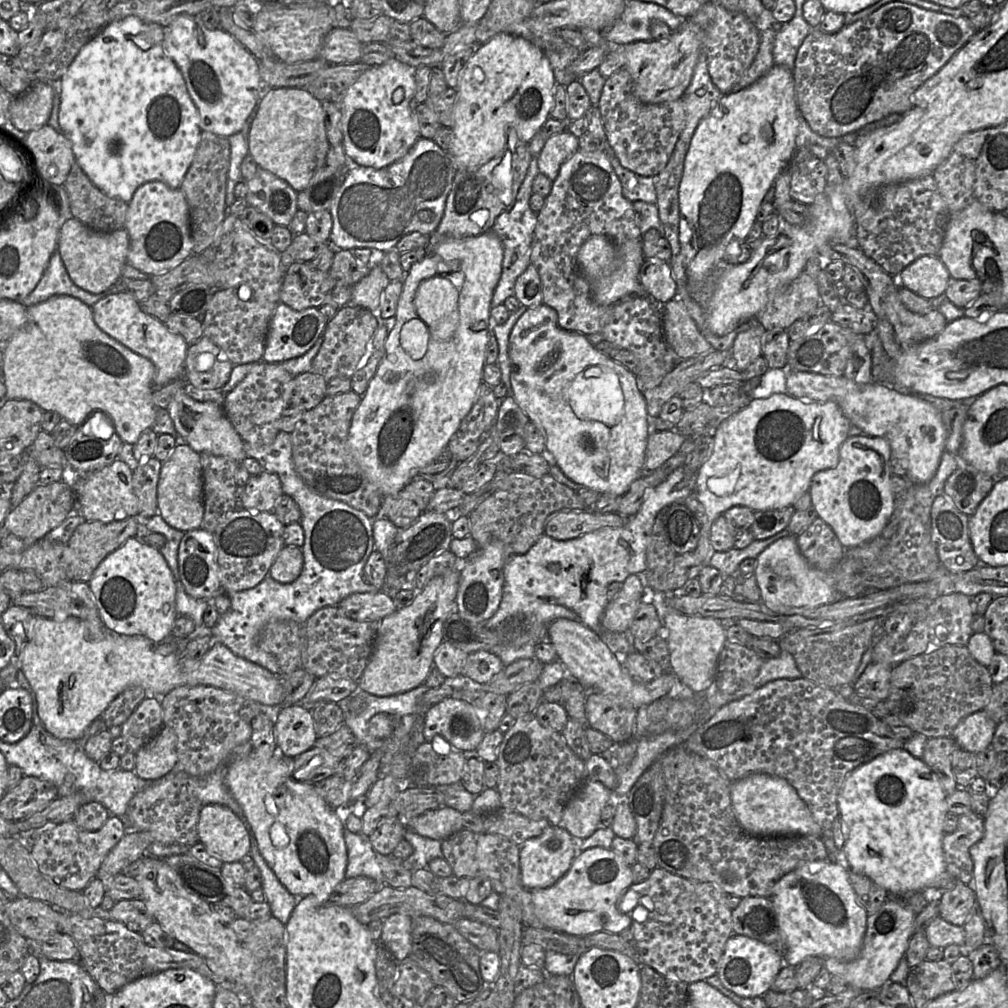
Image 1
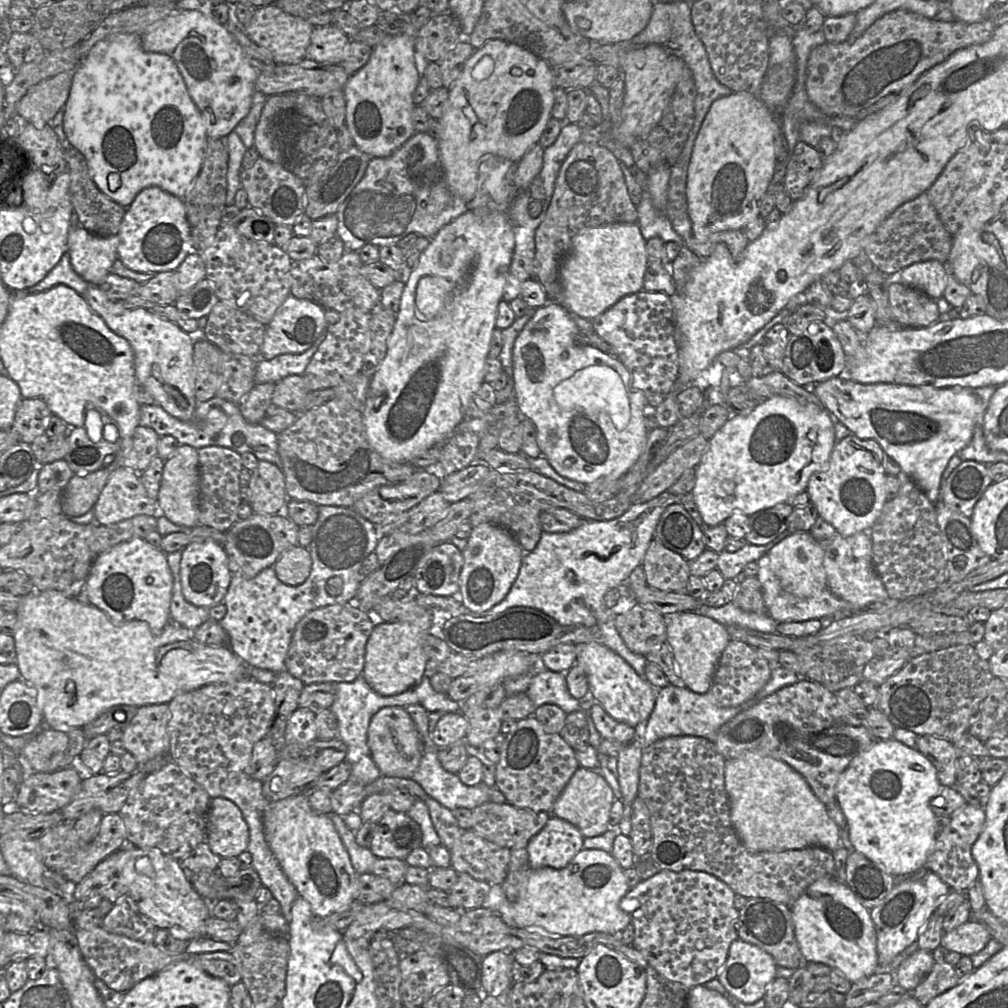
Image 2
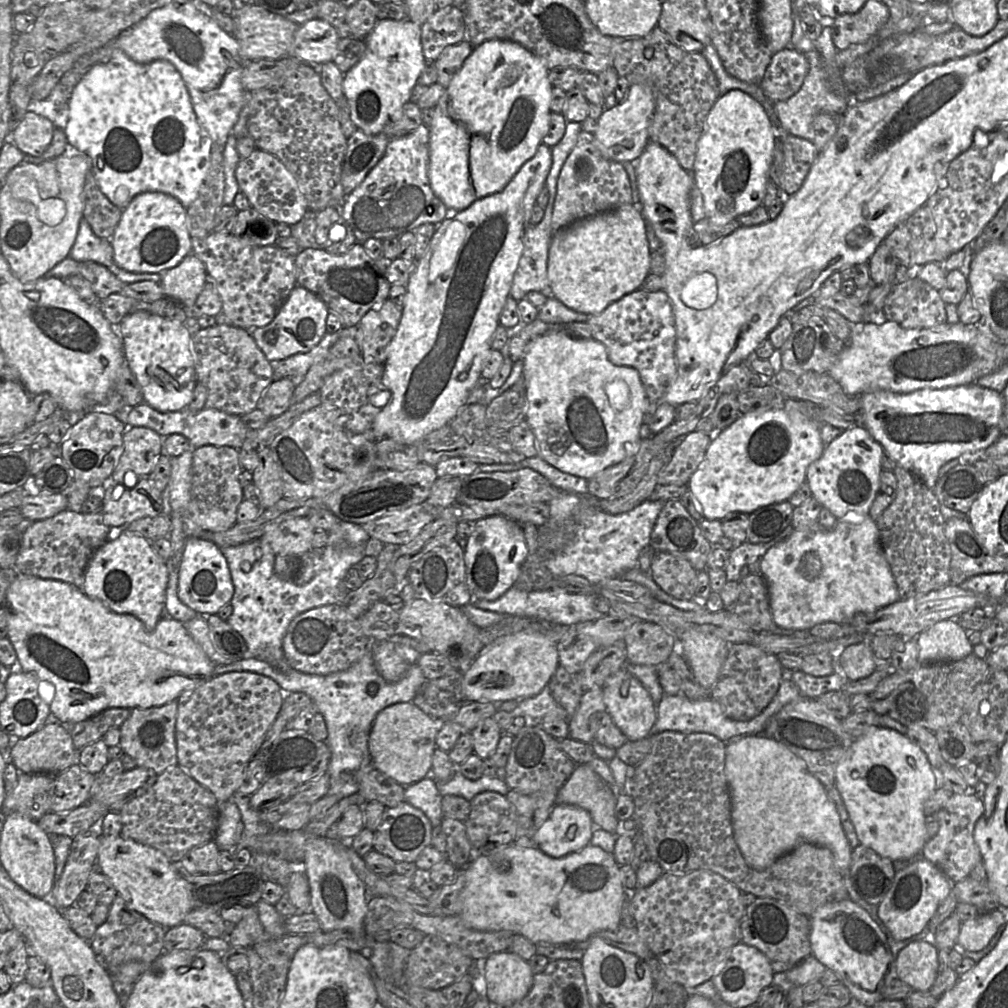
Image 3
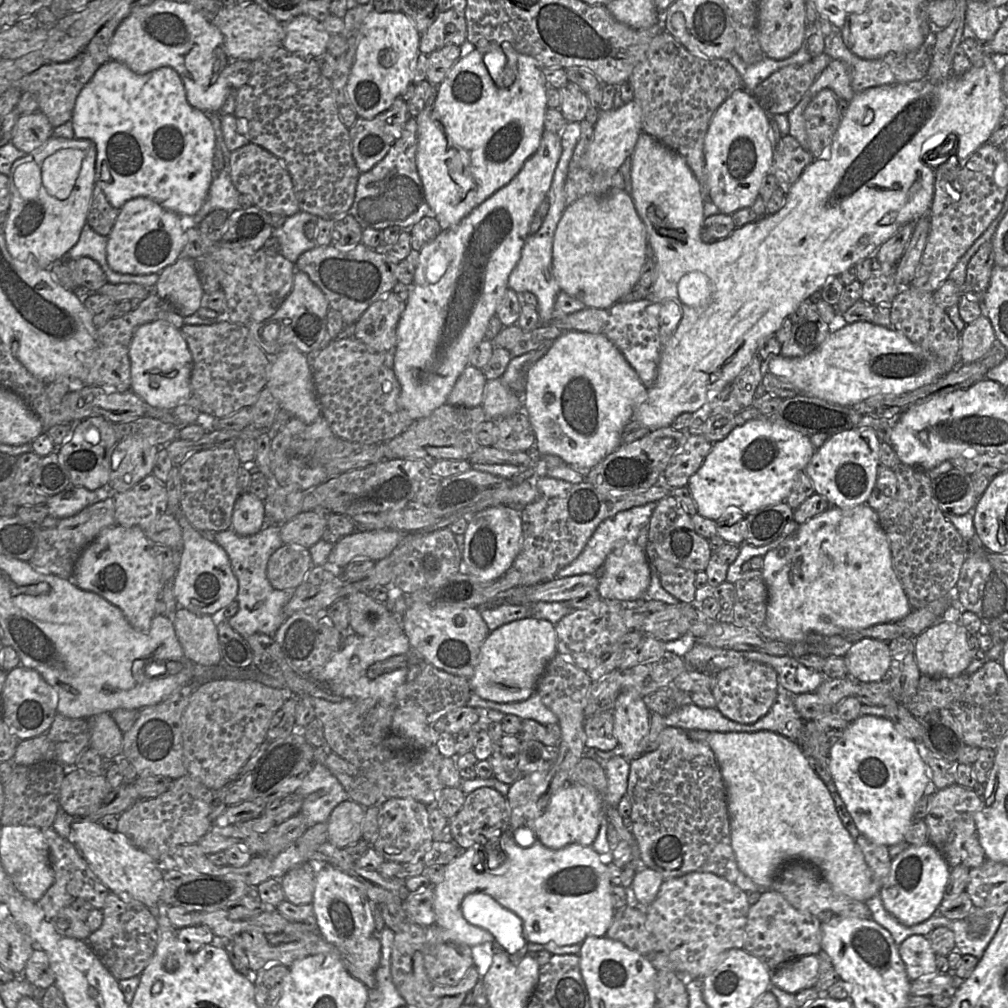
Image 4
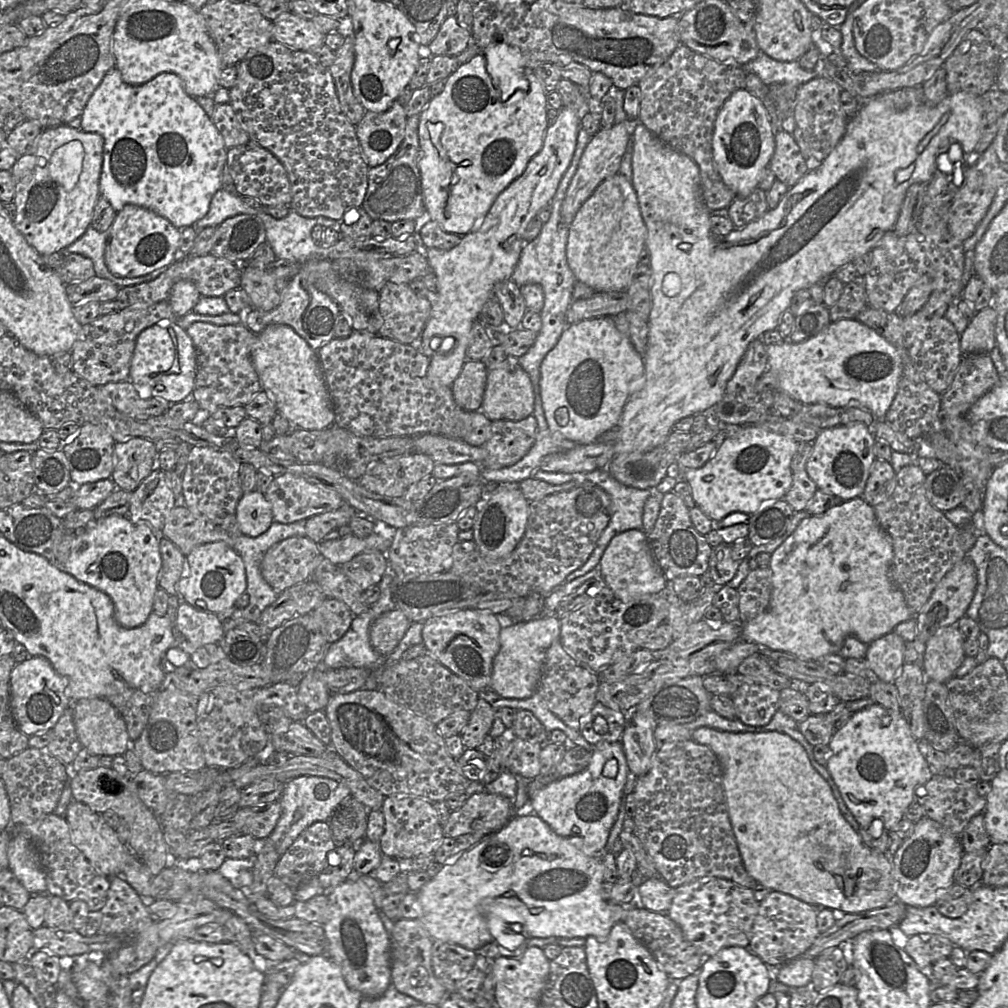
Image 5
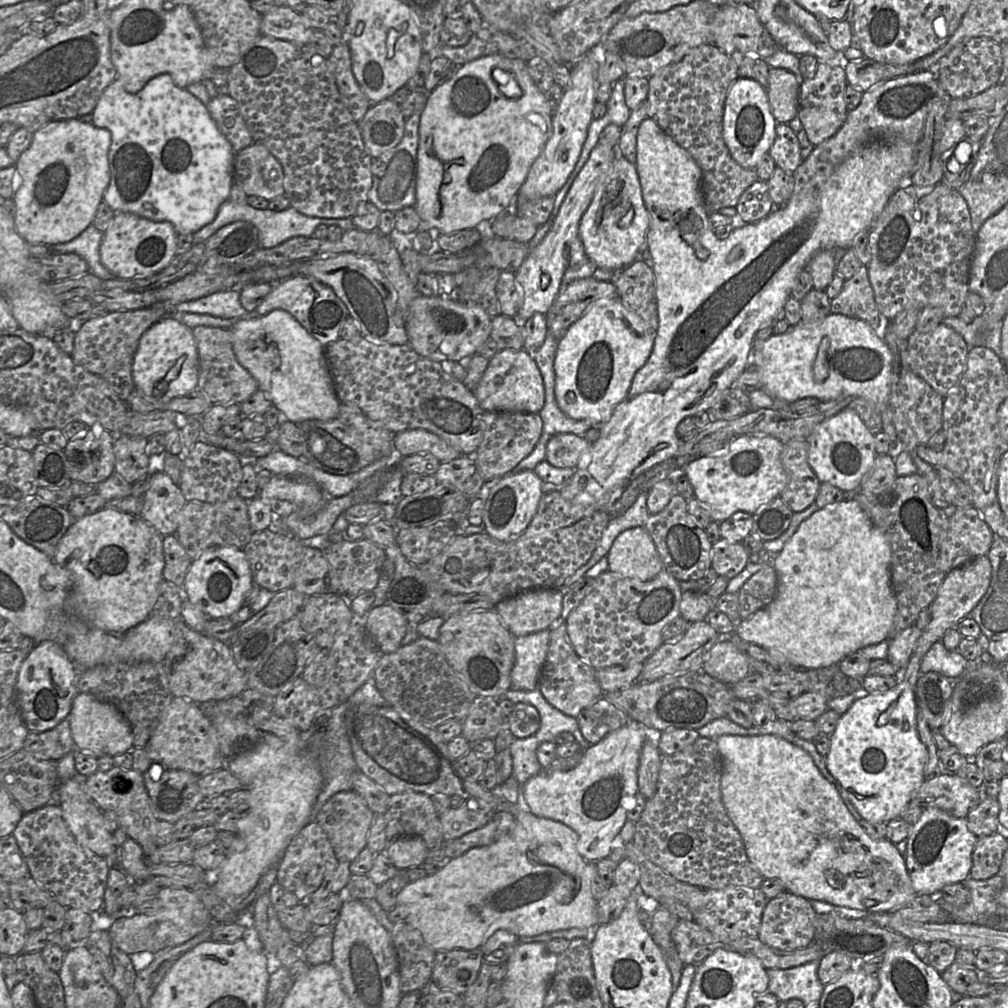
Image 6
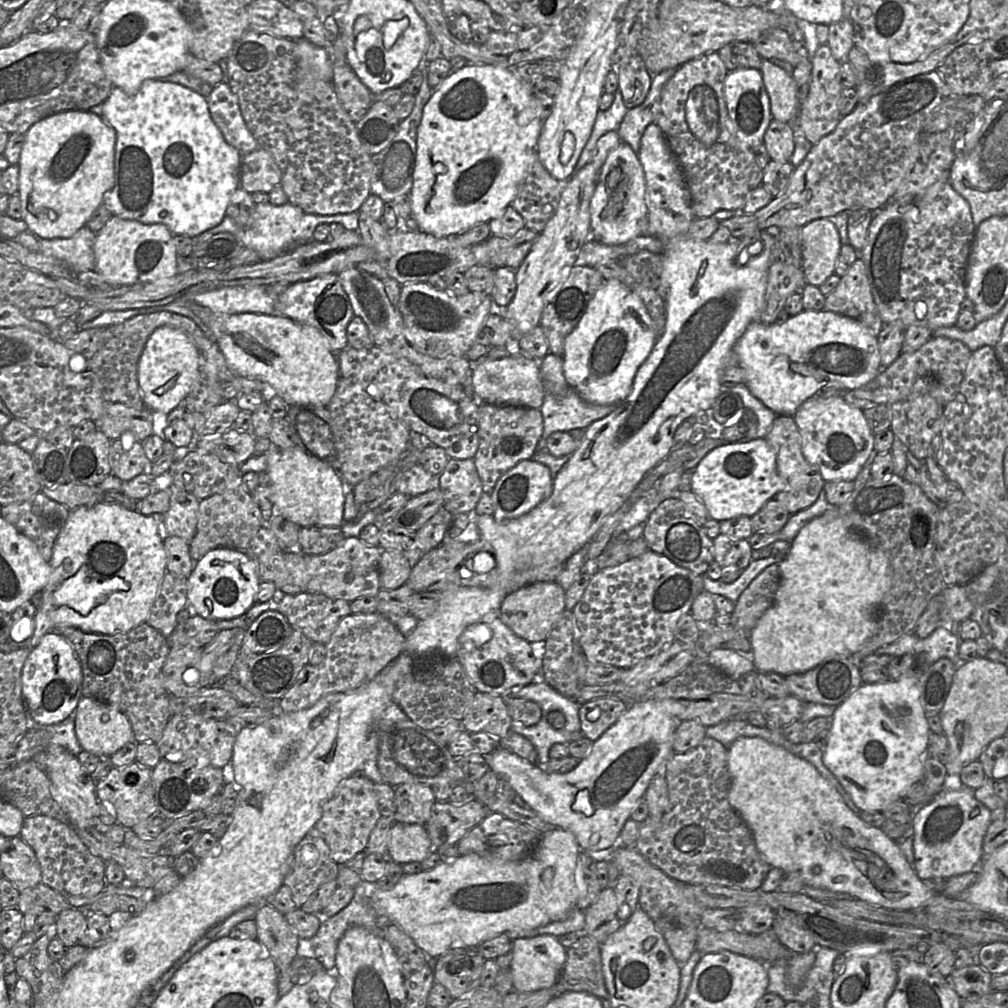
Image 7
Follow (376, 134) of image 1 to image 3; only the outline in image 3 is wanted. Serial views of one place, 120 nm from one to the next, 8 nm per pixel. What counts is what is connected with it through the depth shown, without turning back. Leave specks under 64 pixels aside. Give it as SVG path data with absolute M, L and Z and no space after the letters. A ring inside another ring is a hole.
M378 19L363 39L366 49L362 58L344 73L343 91L349 103L350 117L357 128L375 135L392 121L398 120L403 105L410 101L410 93L423 70L421 25L410 19Z

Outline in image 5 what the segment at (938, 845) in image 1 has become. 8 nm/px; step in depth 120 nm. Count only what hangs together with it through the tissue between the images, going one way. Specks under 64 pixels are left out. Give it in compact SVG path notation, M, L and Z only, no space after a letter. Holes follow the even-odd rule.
M877 703L852 713L846 724L834 732L826 767L860 826L869 829L873 824L882 822L887 832L894 831L894 827L905 817L908 807L915 801L917 788L935 776L900 710L886 709ZM886 715L890 716L890 722L883 726L881 720Z

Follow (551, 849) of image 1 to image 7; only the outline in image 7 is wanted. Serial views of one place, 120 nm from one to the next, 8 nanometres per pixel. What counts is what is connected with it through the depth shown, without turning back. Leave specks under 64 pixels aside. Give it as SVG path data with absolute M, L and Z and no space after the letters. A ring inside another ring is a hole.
M653 700L629 705L619 719L592 743L579 764L564 774L546 773L539 765L499 746L485 757L489 768L499 778L505 779L530 809L553 827L570 831L582 851L610 851L617 845L625 822L642 801L651 780L661 772L665 762L673 754L674 733L679 723L681 721L662 711Z

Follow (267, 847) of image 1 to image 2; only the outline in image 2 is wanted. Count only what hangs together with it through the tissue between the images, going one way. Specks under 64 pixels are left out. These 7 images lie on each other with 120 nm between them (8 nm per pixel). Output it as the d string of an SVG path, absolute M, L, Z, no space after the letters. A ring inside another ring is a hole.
M304 794L270 802L263 815L265 839L298 895L311 906L315 916L324 917L348 910L356 901L358 878L349 854L332 822L314 811Z

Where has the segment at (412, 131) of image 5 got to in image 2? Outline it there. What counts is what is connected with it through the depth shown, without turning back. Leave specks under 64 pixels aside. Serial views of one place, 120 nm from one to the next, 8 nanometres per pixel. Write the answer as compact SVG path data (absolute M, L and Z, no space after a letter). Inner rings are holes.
M415 132L391 155L373 157L369 161L362 179L335 213L338 218L336 234L343 241L345 249L352 251L358 251L366 244L377 247L397 244L409 233L432 238L443 226L466 210L468 210L467 204L456 198L448 187L439 157L438 142L427 132Z

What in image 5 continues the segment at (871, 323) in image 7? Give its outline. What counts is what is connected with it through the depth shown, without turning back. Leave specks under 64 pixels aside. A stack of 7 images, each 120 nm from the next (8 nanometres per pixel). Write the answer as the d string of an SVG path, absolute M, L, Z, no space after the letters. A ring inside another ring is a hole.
M858 275L853 281L845 284L844 291L834 306L829 308L831 322L840 319L855 319L869 306L866 294L866 280Z

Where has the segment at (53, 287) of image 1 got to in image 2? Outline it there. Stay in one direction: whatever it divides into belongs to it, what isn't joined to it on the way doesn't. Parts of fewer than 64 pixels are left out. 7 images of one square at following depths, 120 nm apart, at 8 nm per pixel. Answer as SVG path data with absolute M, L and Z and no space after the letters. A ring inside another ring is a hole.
M68 252L63 254L58 264L39 283L23 290L10 291L13 292L13 298L23 298L44 292L59 284L70 287L80 295L83 295L89 286L89 283L73 270Z

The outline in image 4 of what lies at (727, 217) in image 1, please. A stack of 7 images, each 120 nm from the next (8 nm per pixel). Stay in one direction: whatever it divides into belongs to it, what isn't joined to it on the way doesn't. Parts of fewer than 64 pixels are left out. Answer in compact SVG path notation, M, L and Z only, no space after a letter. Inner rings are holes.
M735 90L713 114L704 140L709 200L723 214L750 207L759 196L763 179L770 173L773 156L770 117L752 92Z

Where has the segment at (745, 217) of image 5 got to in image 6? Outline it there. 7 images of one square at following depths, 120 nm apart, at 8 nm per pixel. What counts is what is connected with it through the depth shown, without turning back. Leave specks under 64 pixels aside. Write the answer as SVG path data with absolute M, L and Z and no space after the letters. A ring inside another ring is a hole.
M756 180L740 196L736 208L739 222L753 223L766 217L775 205L768 194L767 181Z

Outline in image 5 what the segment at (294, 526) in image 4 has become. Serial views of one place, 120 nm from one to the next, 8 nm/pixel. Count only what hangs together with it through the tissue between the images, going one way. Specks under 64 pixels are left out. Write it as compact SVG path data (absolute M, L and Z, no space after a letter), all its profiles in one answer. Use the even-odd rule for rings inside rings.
M346 504L339 509L310 517L305 520L305 536L320 543L332 530L348 525L356 513L352 506Z

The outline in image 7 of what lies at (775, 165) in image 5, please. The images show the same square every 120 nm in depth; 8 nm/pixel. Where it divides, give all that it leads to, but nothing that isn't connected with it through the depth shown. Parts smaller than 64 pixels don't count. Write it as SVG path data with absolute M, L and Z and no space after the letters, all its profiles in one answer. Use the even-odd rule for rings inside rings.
M772 119L763 138L771 160L788 162L794 151L794 137L795 134L789 123Z

